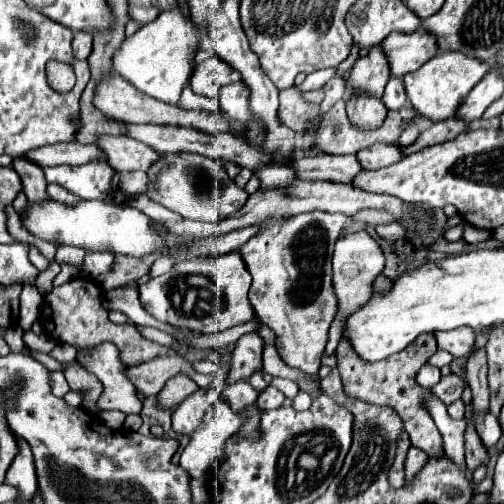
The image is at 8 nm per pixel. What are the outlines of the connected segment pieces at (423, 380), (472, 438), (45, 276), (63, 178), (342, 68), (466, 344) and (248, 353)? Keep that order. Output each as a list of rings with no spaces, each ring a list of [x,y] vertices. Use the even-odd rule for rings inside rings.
[[[425,364],[423,370],[419,370],[419,374],[417,374],[417,384],[421,384],[423,388],[435,386],[435,382],[439,382],[439,380],[441,380],[441,370],[431,364]]]
[[[467,420],[467,428],[465,428],[465,460],[467,460],[469,470],[479,466],[481,462],[487,462],[487,450],[471,420]]]
[[[54,261],[49,264],[46,270],[38,274],[36,285],[40,293],[47,294],[53,289],[53,280],[60,270],[60,264]]]
[[[91,162],[85,166],[47,166],[43,168],[49,184],[59,184],[81,200],[105,200],[111,188],[113,168],[105,162]]]
[[[353,46],[351,48],[351,52],[349,52],[349,56],[347,56],[347,60],[345,62],[341,62],[339,66],[337,66],[337,76],[339,78],[343,78],[343,74],[347,72],[347,70],[351,70],[353,66],[355,66],[355,62],[359,60],[359,48],[357,46]]]
[[[467,326],[449,330],[449,332],[439,332],[439,334],[433,334],[433,336],[435,336],[441,350],[447,350],[455,358],[463,358],[463,360],[467,360],[465,356],[471,354],[471,348],[473,348],[473,342],[475,342],[475,332]]]
[[[257,332],[243,334],[233,350],[231,350],[231,370],[229,370],[229,382],[245,380],[251,372],[261,368],[261,354],[263,354],[263,338]]]

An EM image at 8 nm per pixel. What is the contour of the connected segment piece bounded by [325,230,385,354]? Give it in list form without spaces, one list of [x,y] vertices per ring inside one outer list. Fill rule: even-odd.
[[[361,230],[361,232],[349,234],[349,236],[337,240],[335,252],[333,252],[333,290],[337,296],[337,314],[329,328],[329,340],[327,340],[327,348],[325,348],[327,354],[335,352],[337,342],[343,336],[343,320],[347,316],[351,316],[355,310],[359,310],[359,306],[363,306],[367,302],[367,298],[371,298],[369,296],[373,292],[371,284],[381,274],[383,266],[385,266],[383,250],[369,232]]]

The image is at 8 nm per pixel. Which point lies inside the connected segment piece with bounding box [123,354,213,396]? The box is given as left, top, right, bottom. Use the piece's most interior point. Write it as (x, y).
(148, 378)

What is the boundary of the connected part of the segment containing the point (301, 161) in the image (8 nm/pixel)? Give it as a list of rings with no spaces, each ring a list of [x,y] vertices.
[[[295,150],[293,166],[301,180],[329,180],[339,184],[351,184],[355,176],[361,172],[355,154],[331,156],[331,154],[315,154],[313,150],[307,152]]]

